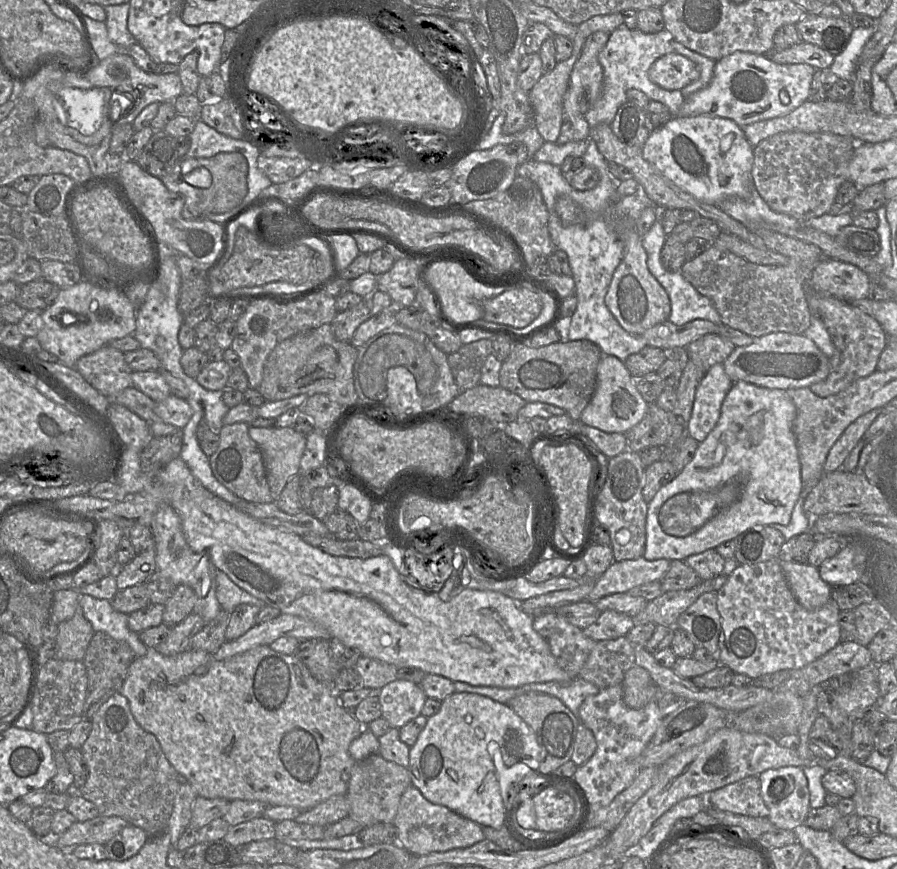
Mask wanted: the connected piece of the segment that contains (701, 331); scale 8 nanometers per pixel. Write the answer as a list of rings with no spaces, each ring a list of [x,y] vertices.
[[[696,319],[684,325],[677,326],[668,320],[647,329],[641,335],[648,346],[663,350],[685,348],[694,340],[707,334],[716,334],[718,325],[708,320]]]

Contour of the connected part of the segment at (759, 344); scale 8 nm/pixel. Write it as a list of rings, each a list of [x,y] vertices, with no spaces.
[[[773,332],[757,338],[748,346],[737,346],[722,363],[733,383],[745,381],[768,389],[796,389],[810,387],[829,374],[827,357],[803,334]]]

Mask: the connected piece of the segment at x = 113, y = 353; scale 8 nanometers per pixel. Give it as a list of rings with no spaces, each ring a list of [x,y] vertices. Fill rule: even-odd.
[[[108,344],[82,356],[74,368],[108,398],[114,397],[128,387],[133,387],[133,371],[125,361],[124,352]]]

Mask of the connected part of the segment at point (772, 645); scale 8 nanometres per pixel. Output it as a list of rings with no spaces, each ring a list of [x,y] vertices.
[[[770,559],[758,564],[739,564],[716,595],[722,627],[717,660],[734,673],[757,678],[780,670],[798,670],[840,643],[840,609],[837,603],[830,598],[820,608],[814,610],[804,608],[793,595],[778,559]]]

